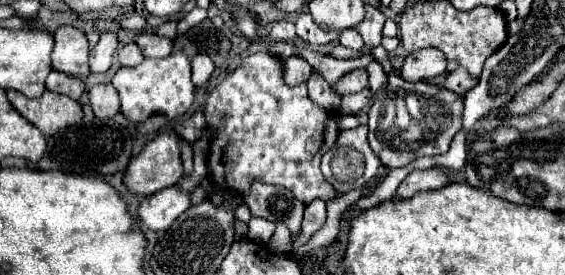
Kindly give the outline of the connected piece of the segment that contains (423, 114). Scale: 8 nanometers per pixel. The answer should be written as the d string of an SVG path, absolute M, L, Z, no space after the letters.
M390 74L388 86L376 94L368 112L368 142L384 166L404 168L420 156L448 152L454 134L462 128L462 110L462 96L428 82L406 82L404 78Z

